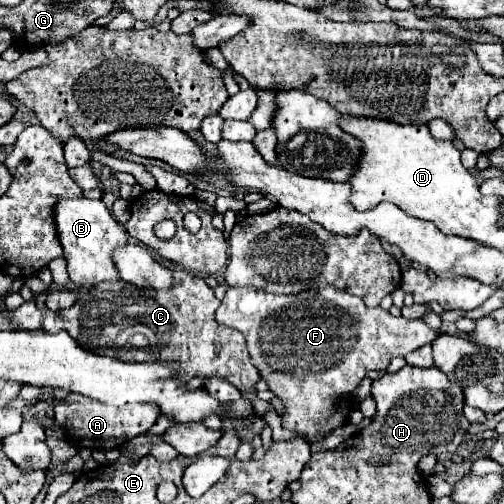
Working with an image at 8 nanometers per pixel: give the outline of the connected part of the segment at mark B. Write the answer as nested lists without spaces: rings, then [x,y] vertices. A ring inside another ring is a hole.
[[[85,197],[57,199],[53,207],[53,219],[57,237],[63,247],[63,257],[67,259],[67,271],[71,281],[77,287],[93,287],[101,281],[119,279],[117,269],[111,261],[111,253],[115,247],[127,243],[127,231],[121,227],[103,201],[89,201]]]

